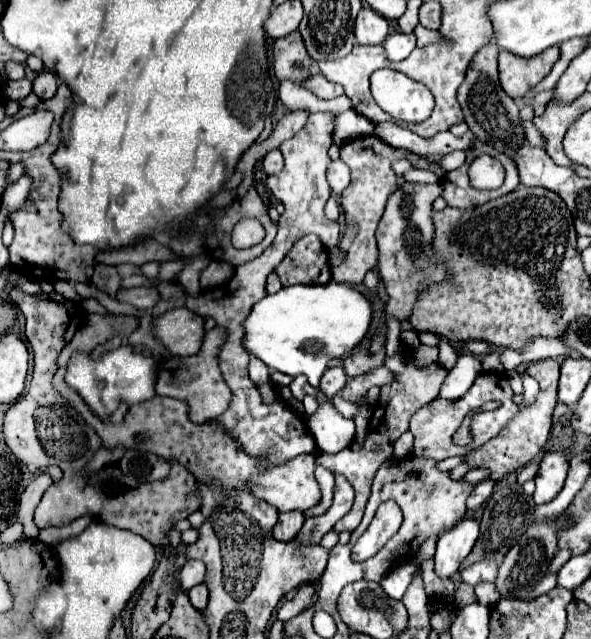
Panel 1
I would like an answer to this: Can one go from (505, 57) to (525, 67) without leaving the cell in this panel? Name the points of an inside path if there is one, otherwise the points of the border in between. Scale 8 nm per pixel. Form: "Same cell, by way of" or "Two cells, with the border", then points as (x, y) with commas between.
Same cell, by way of (515, 62)

